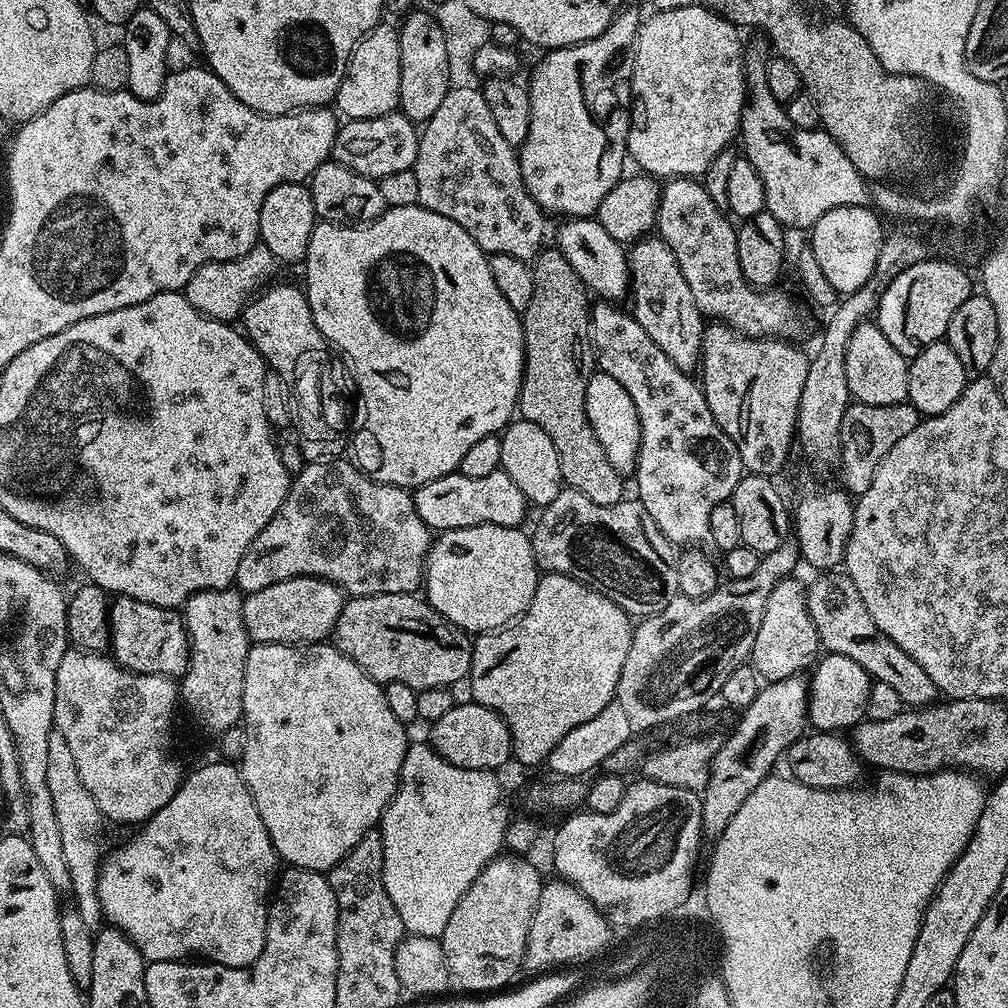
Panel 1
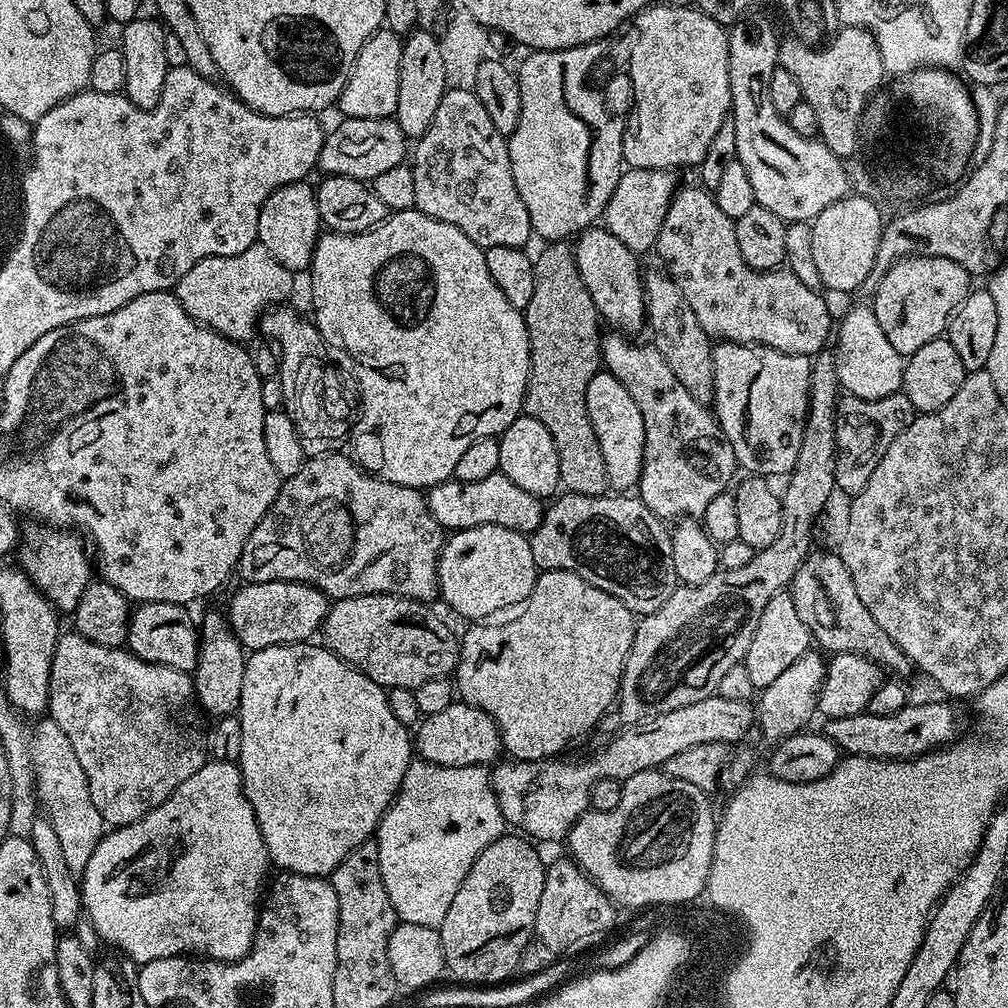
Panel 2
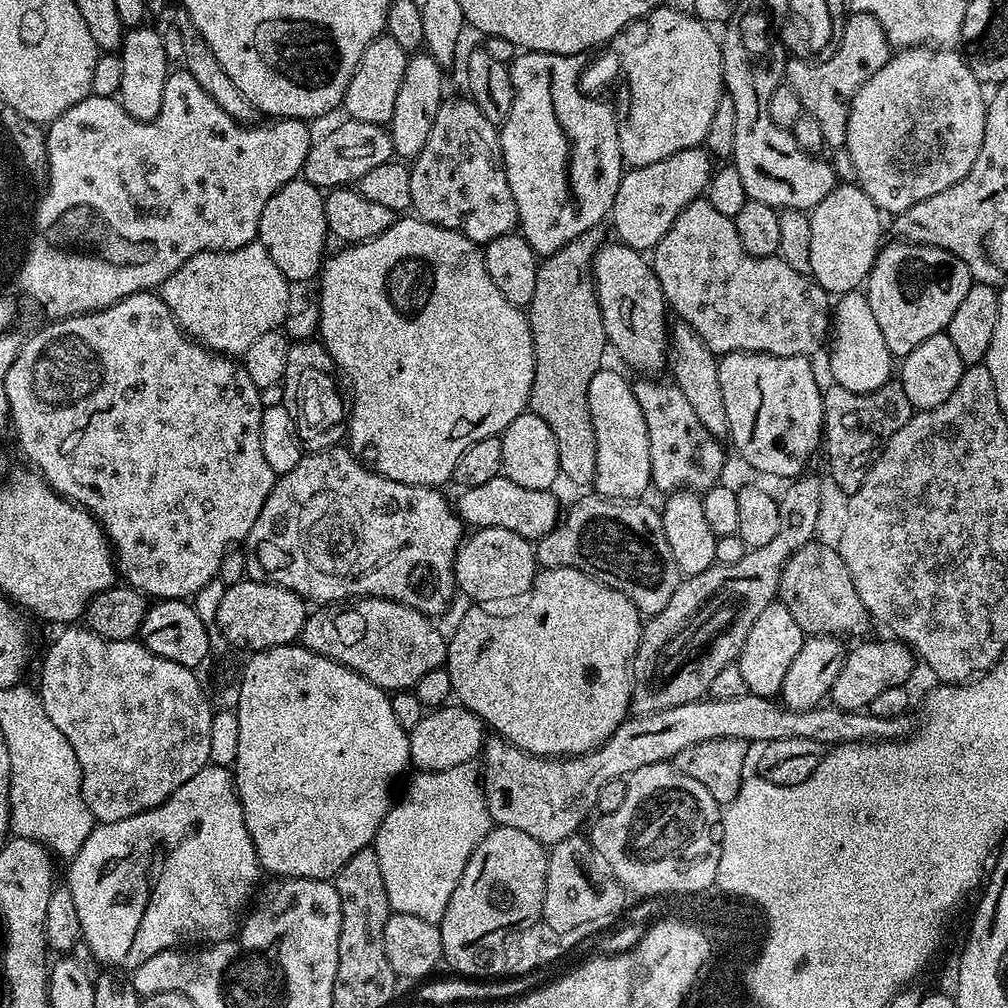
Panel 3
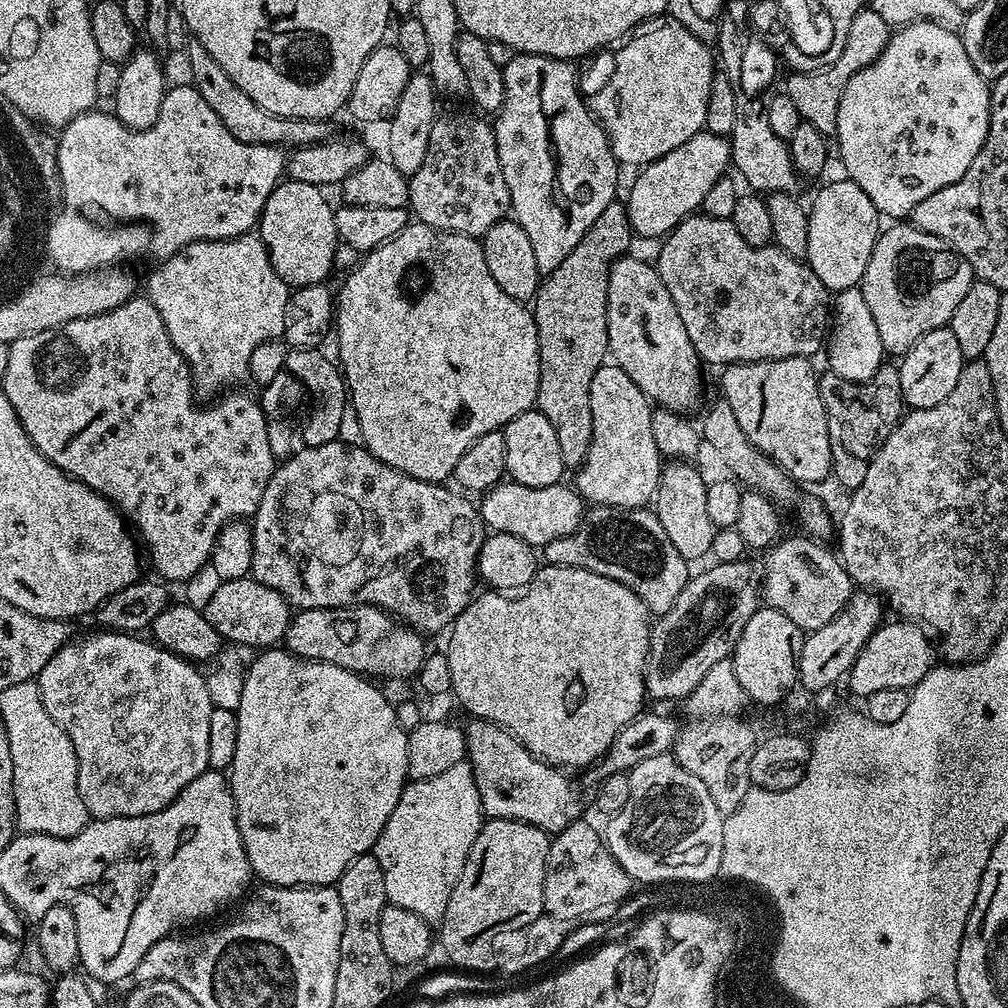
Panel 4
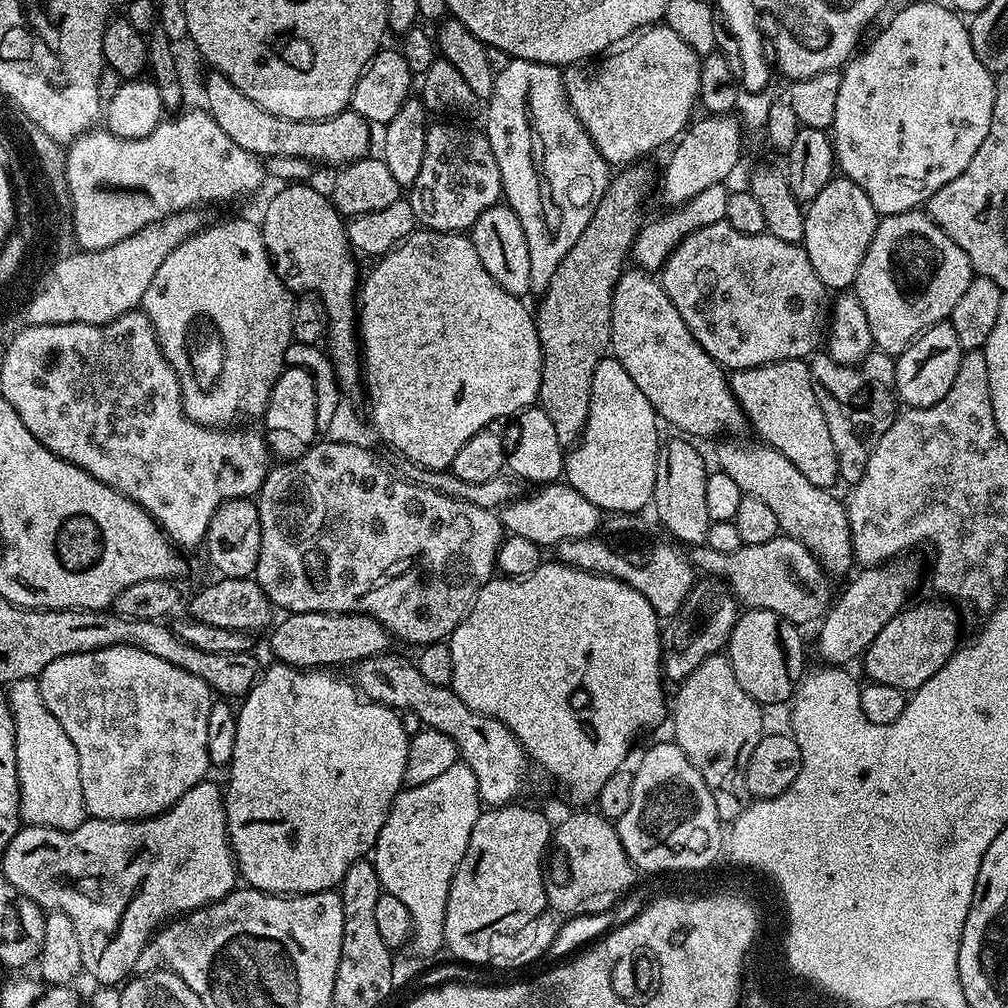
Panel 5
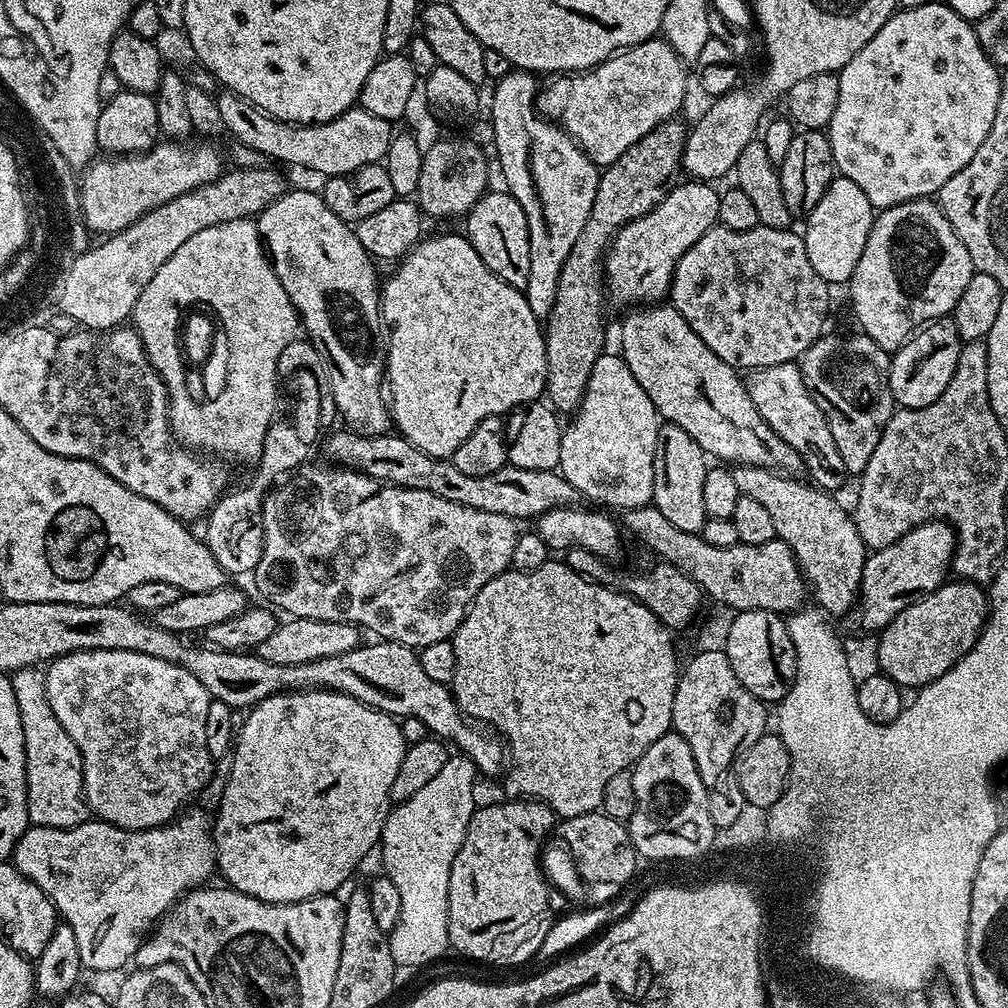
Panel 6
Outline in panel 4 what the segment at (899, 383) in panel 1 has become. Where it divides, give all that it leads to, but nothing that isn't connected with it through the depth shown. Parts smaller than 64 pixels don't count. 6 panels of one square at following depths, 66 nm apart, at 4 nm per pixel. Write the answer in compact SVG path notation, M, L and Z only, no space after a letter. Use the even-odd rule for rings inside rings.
M860 287L847 288L835 293L830 304L830 327L826 337L826 353L828 365L835 376L846 378L850 382L858 382L871 378L880 365L885 363L886 353L882 346L882 338L878 338L878 326L870 314L870 306L866 306L866 298L862 298Z

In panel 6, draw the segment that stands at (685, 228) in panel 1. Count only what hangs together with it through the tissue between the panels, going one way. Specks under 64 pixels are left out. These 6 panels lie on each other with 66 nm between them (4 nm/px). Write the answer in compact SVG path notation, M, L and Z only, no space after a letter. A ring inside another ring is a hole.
M757 224L750 230L730 230L723 226L717 226L706 230L706 234L702 234L702 238L698 238L698 242L694 242L694 246L690 246L686 250L686 254L682 254L682 258L674 270L670 289L672 307L678 310L678 314L682 314L682 318L686 318L690 330L694 330L694 334L698 334L698 338L702 338L702 342L706 342L706 346L710 346L710 350L714 350L714 354L718 354L718 358L722 358L722 362L726 362L734 369L755 370L799 361L805 350L825 331L824 323L828 320L830 286L820 277L818 270L814 270L814 266L810 266L810 257L806 254L803 235L799 231L792 231L791 227L771 228L762 224Z

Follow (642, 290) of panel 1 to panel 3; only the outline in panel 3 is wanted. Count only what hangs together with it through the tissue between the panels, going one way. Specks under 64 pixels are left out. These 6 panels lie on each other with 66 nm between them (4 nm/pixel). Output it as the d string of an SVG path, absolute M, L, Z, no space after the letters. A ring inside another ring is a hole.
M676 322L670 328L670 372L671 379L676 387L686 394L686 402L698 414L698 422L710 434L717 438L728 436L728 423L726 422L726 401L722 399L722 386L718 383L718 357L715 352L710 351L706 342L698 338L698 334L689 324Z

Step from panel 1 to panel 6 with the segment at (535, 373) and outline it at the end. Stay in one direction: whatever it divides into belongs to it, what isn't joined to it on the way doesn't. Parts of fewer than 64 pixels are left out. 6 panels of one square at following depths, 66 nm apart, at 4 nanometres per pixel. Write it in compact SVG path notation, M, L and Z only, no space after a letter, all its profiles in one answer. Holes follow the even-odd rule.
M679 119L665 120L646 138L634 142L618 162L607 165L601 171L598 190L594 194L594 206L590 206L590 218L578 234L562 274L558 278L558 298L543 325L548 382L546 400L557 413L575 413L586 394L590 382L590 370L605 351L604 348L604 300L606 304L606 281L604 257L609 251L612 237L626 225L642 218L658 202L668 197L676 175L681 175L684 162L684 142L688 128L679 124Z

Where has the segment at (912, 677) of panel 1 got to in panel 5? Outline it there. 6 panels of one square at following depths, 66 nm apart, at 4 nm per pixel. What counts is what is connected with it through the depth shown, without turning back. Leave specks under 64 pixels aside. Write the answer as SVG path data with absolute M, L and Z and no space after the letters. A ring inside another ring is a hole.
M783 534L770 538L770 542L745 544L734 550L734 554L696 546L691 549L690 559L701 573L704 571L705 577L726 582L745 609L770 610L797 626L805 626L811 620L819 621L834 600L833 581L820 567L814 554L810 554L802 542Z

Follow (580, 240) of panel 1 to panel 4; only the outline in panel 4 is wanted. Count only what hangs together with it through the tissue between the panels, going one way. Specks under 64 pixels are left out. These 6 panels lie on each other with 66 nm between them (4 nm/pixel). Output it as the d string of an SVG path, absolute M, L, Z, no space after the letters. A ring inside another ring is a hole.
M625 254L612 263L608 275L606 290L606 330L608 331L608 356L611 363L617 364L642 390L642 394L653 405L681 414L691 413L691 408L699 409L700 404L700 368L702 361L690 342L690 334L686 334L686 326L682 326L682 318L678 314L678 306L674 306L674 298L670 298L670 290L662 282L651 263L639 260L633 254Z

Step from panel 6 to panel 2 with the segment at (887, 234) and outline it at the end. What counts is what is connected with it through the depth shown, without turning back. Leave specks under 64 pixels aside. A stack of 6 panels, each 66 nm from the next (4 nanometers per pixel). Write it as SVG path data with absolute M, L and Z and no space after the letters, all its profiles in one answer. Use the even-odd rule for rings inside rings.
M907 256L886 270L870 306L876 312L878 326L890 338L890 346L907 358L922 350L926 342L934 342L947 333L949 320L968 296L968 283L968 272L950 258Z

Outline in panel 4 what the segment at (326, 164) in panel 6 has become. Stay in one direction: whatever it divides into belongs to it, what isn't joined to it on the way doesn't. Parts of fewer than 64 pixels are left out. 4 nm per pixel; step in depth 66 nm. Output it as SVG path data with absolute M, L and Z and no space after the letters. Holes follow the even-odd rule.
M194 38L189 39L186 45L187 52L192 87L198 90L198 94L202 94L202 99L210 105L210 110L214 110L218 118L222 118L222 126L226 126L226 130L230 130L230 134L234 134L238 142L274 144L295 150L303 148L305 144L318 144L329 135L327 123L302 118L286 118L278 114L270 114L270 110L262 110L262 106L258 106L254 98L250 98L250 94L245 94L244 91L238 90L238 86L234 86L230 74L226 74L226 70L222 70L222 66L214 62L210 50L206 50L202 42Z

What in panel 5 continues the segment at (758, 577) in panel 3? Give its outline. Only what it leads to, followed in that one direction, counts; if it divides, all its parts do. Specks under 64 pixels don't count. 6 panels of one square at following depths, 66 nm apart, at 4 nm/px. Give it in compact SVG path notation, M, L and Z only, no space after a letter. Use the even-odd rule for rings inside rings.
M704 578L693 584L686 602L663 625L660 634L660 667L663 675L669 681L679 682L694 674L694 670L698 670L706 658L717 655L727 645L737 615L738 601L727 583Z

